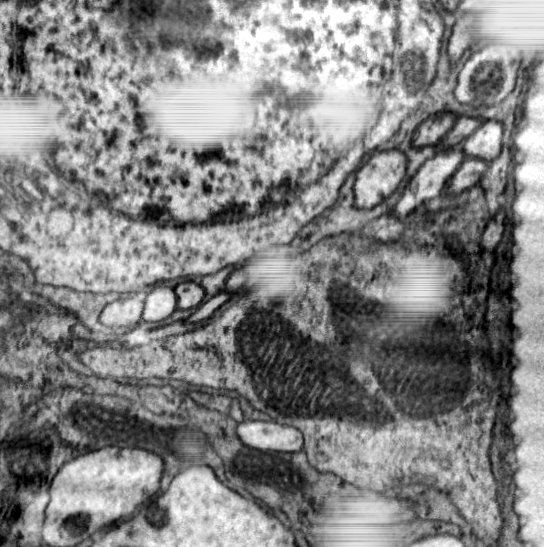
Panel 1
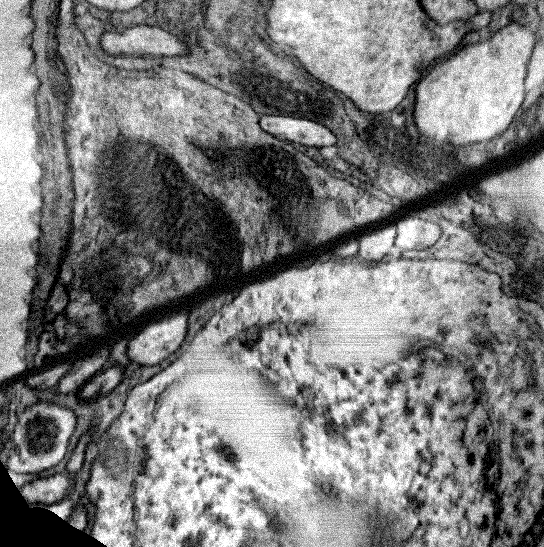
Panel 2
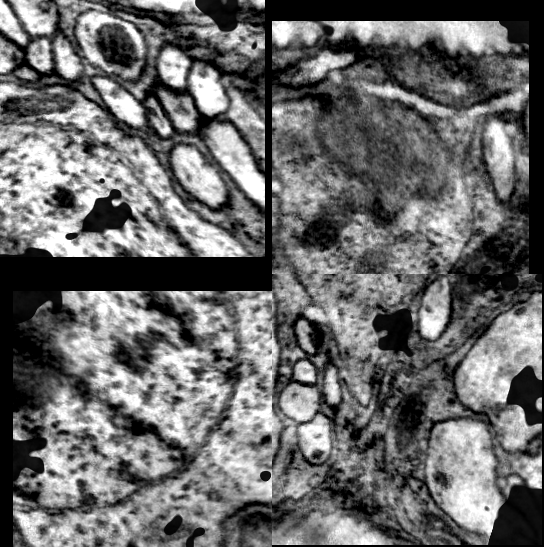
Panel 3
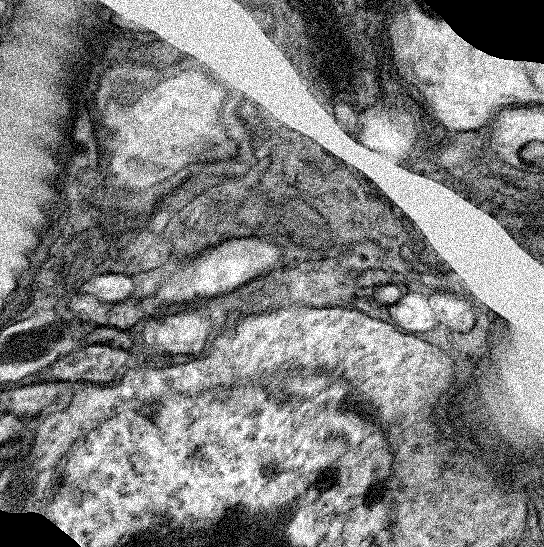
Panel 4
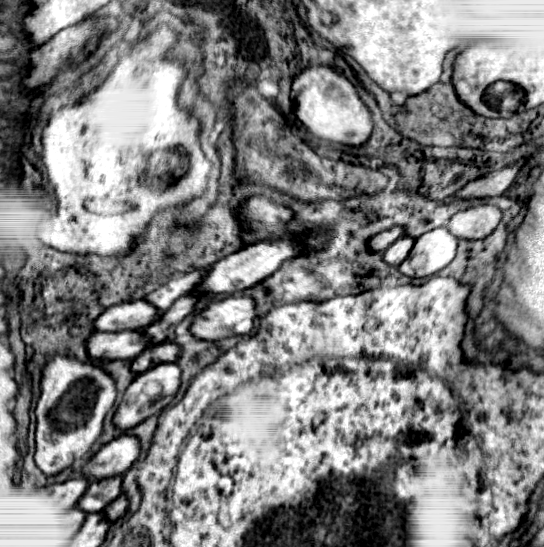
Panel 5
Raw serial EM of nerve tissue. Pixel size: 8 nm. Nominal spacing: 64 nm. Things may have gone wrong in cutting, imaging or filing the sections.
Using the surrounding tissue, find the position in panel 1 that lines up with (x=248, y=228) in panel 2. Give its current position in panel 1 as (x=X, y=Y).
(x=316, y=325)

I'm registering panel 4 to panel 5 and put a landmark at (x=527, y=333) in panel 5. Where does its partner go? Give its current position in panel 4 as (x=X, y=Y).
(x=482, y=436)

